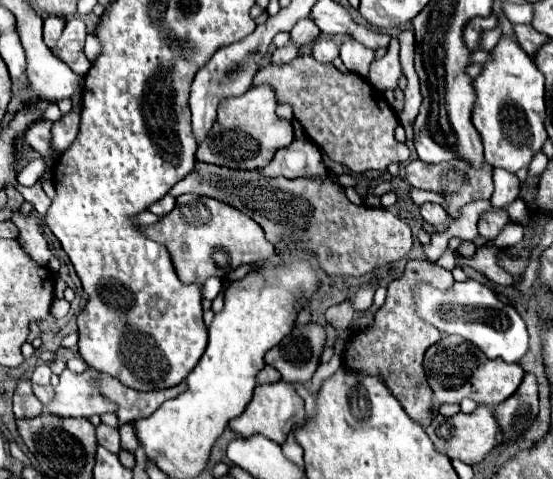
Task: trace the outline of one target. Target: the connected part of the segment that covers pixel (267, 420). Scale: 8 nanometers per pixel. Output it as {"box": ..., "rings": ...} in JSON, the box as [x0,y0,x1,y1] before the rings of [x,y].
{"box":[229,383,305,445],"rings":[[[273,383],[273,385],[257,385],[251,403],[245,407],[245,411],[229,421],[229,429],[237,437],[251,437],[251,435],[265,435],[267,439],[283,445],[291,429],[299,423],[305,421],[305,409],[303,409],[303,399],[295,393],[291,383]]]}

